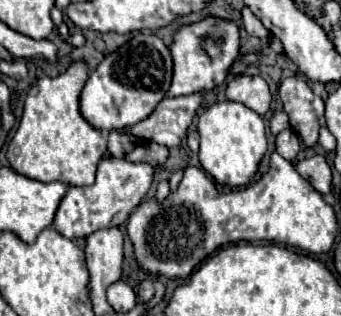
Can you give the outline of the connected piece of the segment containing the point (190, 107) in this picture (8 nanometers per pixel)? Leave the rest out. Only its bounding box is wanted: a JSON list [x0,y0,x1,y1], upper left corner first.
[120,91,206,147]

